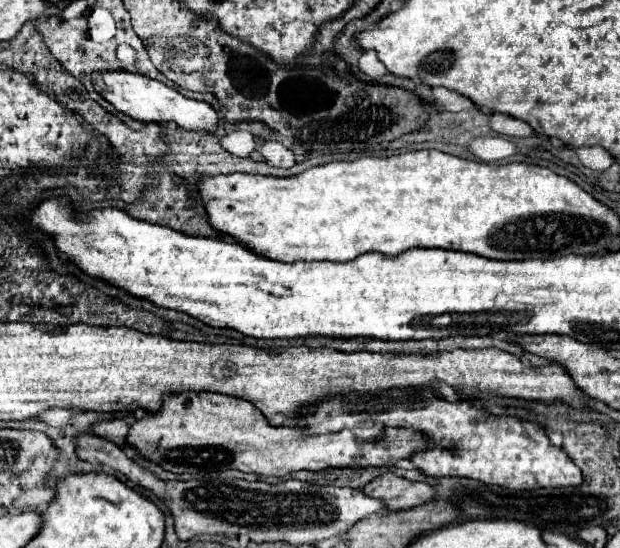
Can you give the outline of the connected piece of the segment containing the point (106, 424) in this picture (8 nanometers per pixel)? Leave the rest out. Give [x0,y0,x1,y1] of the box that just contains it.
[91,419,129,445]

